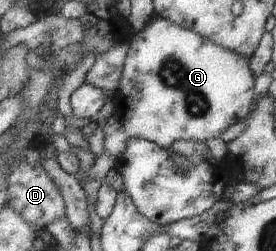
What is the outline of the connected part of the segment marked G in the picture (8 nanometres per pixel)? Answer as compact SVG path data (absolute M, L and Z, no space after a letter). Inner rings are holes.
M156 17L154 20L146 23L142 30L136 31L130 40L130 47L125 56L119 87L114 91L115 109L113 115L109 118L109 122L106 122L105 127L102 128L104 150L97 158L97 163L91 172L92 176L103 182L103 178L108 174L108 172L110 172L110 168L118 169L119 161L125 154L125 150L129 146L131 138L146 139L158 143L165 149L171 147L176 141L200 141L205 143L206 141L220 138L220 136L222 136L230 126L245 121L247 116L251 113L250 108L252 108L252 102L254 102L254 82L256 82L256 77L251 69L251 59L248 57L238 54L236 51L228 50L226 47L214 43L212 39L198 34L198 31L192 30L191 28L186 29L169 18Z

